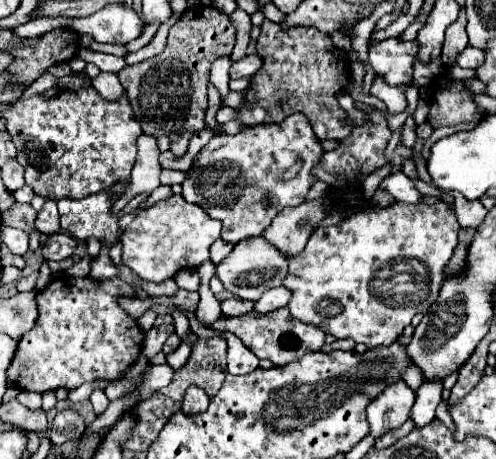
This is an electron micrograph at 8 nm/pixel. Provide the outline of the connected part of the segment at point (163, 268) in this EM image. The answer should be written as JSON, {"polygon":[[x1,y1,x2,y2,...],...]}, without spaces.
{"polygon":[[181,195,157,201,143,209,123,231,123,263,145,281,165,281,181,269,197,269,209,259,209,247,221,237,221,221,205,215,205,209,187,203]]}

